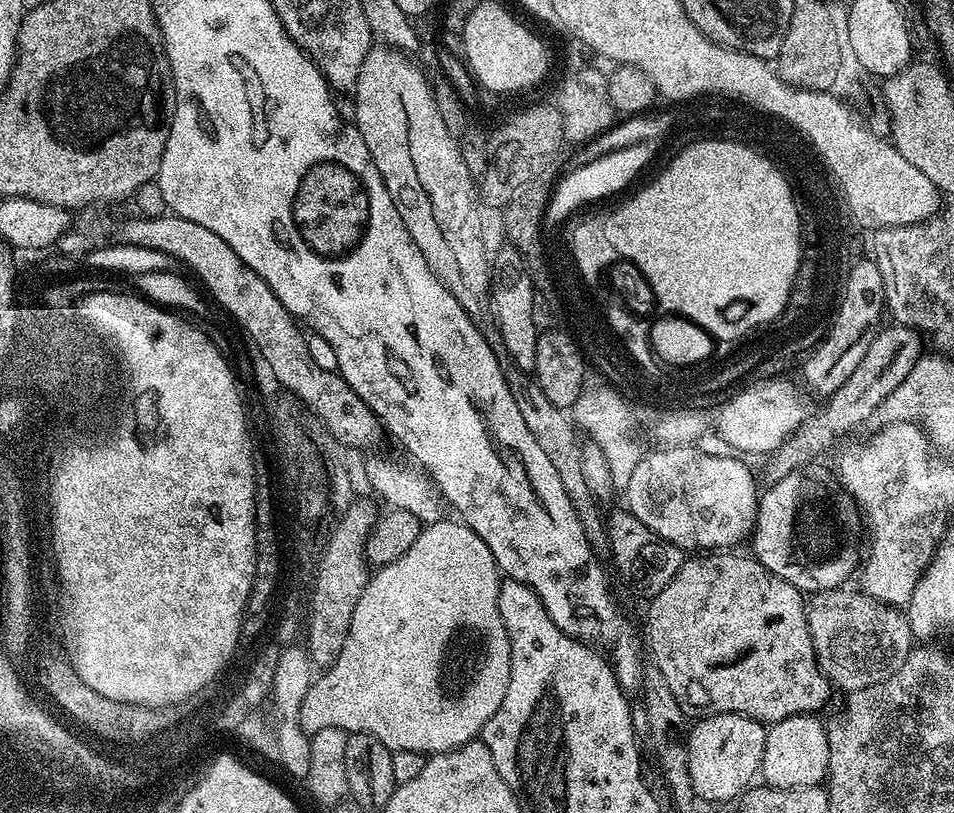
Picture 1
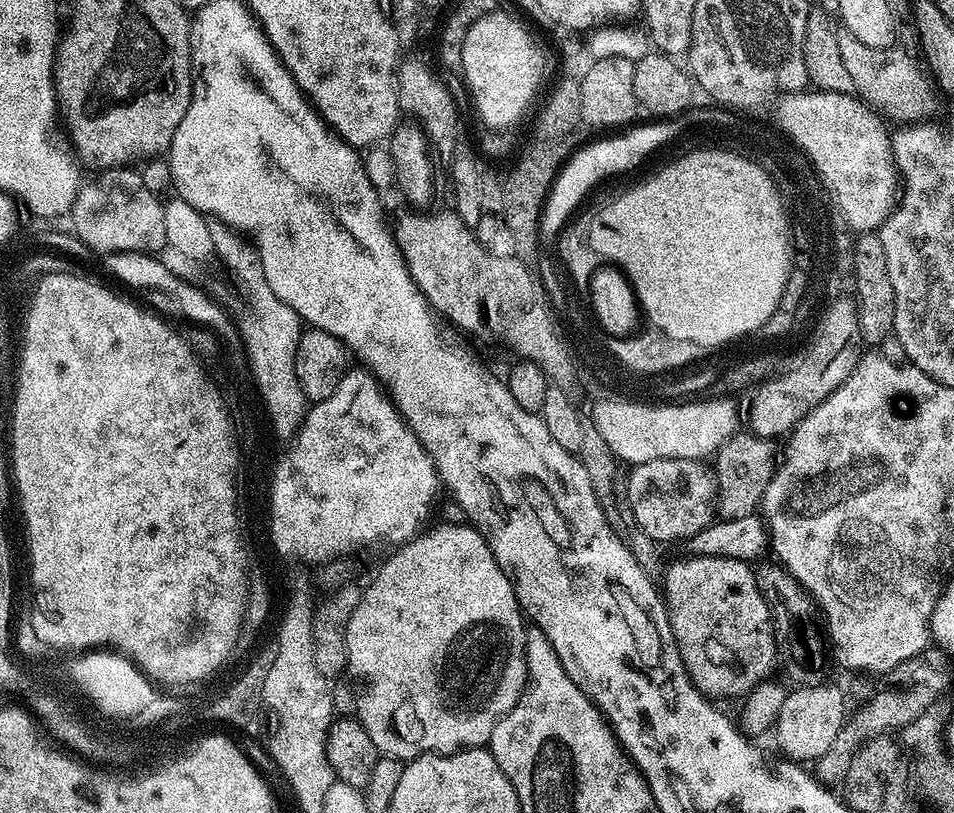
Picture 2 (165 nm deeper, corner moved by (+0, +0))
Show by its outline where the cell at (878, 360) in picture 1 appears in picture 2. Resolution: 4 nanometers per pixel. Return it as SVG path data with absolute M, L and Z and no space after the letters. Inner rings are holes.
M738 432L723 443L714 454L718 508L719 511L722 510L721 515L725 519L751 516L761 505L770 478L776 472L778 450L776 454L775 444L777 443L769 437Z

